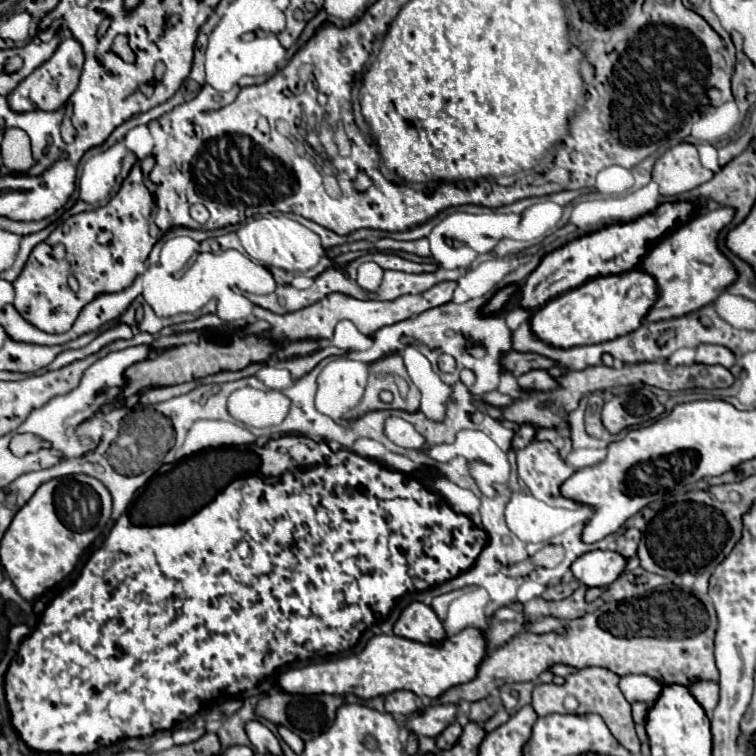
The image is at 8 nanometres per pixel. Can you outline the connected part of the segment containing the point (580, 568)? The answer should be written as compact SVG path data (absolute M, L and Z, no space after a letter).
M589 551L575 559L571 573L587 587L605 587L621 575L625 563L625 557L615 551Z

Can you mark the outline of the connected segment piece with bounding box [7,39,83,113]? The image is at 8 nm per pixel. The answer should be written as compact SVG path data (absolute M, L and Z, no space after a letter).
M65 39L59 45L59 49L53 53L53 57L49 61L45 61L41 67L37 67L27 79L23 79L17 85L17 89L9 95L7 103L9 103L11 111L15 111L15 113L27 113L27 111L35 111L35 109L55 111L61 105L65 105L69 95L77 89L81 63L83 63L81 45L75 39Z

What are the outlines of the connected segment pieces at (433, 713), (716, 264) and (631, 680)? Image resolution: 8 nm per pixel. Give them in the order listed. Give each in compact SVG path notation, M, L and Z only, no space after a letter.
M433 705L433 707L427 707L423 715L419 715L419 713L411 715L407 729L415 731L417 735L437 737L451 723L457 721L457 713L459 713L457 705Z
M719 207L707 215L699 215L679 227L679 231L659 239L659 243L647 251L639 261L639 269L647 271L655 279L657 301L645 315L645 321L663 321L697 311L715 301L719 293L737 279L731 261L717 249L717 235L733 219L733 213L731 207Z
M625 675L619 681L619 689L623 691L623 695L629 703L643 701L643 703L651 705L659 697L663 687L649 675Z

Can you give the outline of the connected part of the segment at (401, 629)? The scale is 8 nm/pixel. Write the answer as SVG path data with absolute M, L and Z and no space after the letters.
M411 603L395 623L395 635L419 641L419 643L441 643L445 639L445 629L435 611L423 603Z

